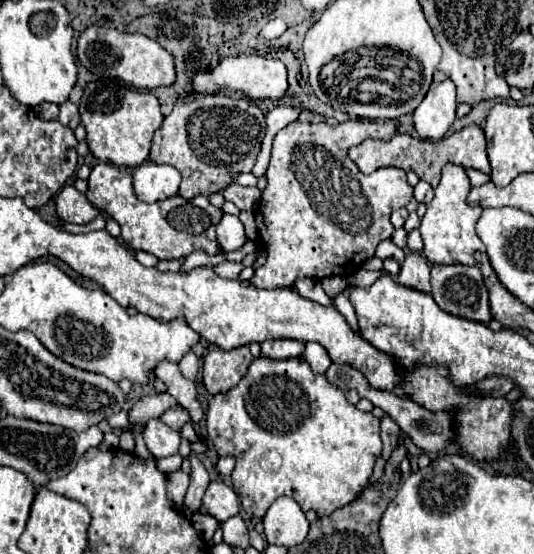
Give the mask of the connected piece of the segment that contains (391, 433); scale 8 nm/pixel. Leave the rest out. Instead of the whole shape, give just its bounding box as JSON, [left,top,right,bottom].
[380,416,400,460]

